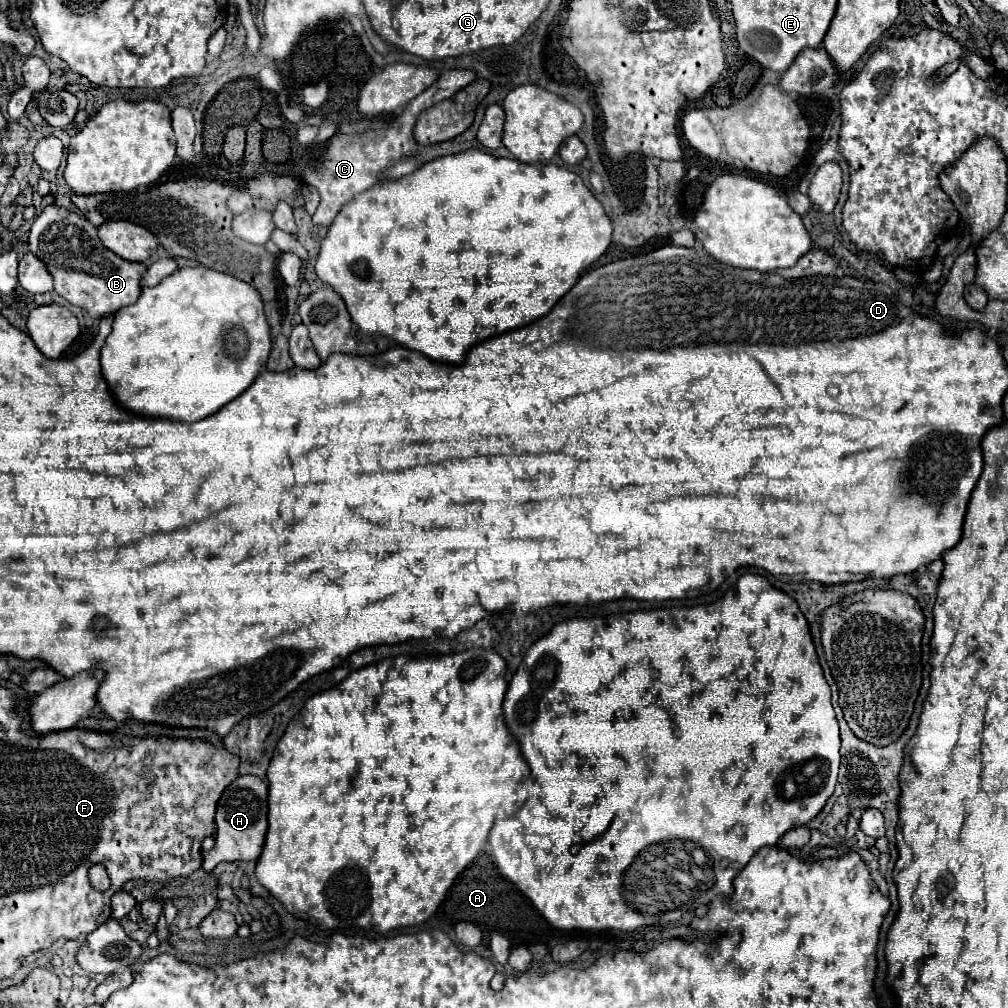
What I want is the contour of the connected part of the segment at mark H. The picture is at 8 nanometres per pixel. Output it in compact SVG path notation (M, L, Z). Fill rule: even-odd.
M239 776L217 804L215 848L203 854L203 870L211 872L219 862L257 860L263 852L267 834L267 782L255 776Z

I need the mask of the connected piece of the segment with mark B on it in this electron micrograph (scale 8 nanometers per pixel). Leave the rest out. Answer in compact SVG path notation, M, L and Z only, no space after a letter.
M49 204L35 218L29 236L29 250L47 264L55 282L55 292L69 304L85 308L93 318L103 318L119 308L131 306L141 294L139 282L147 268L137 262L121 260L117 254L107 250L97 236L97 228L87 218L69 212L63 206Z

